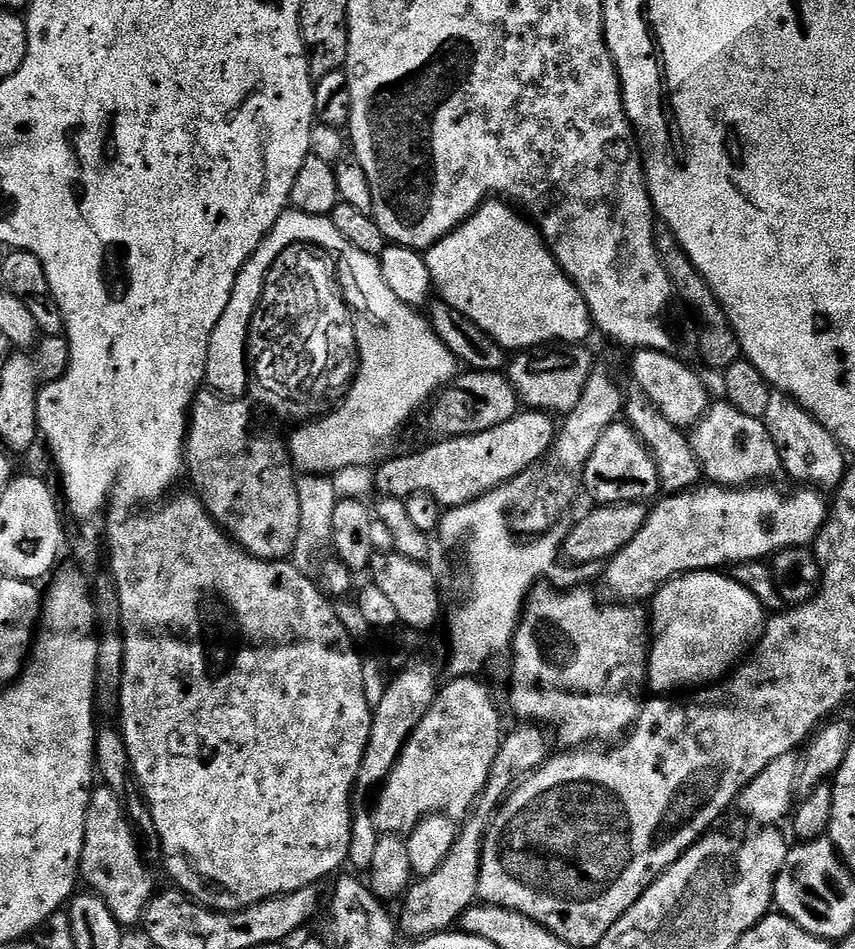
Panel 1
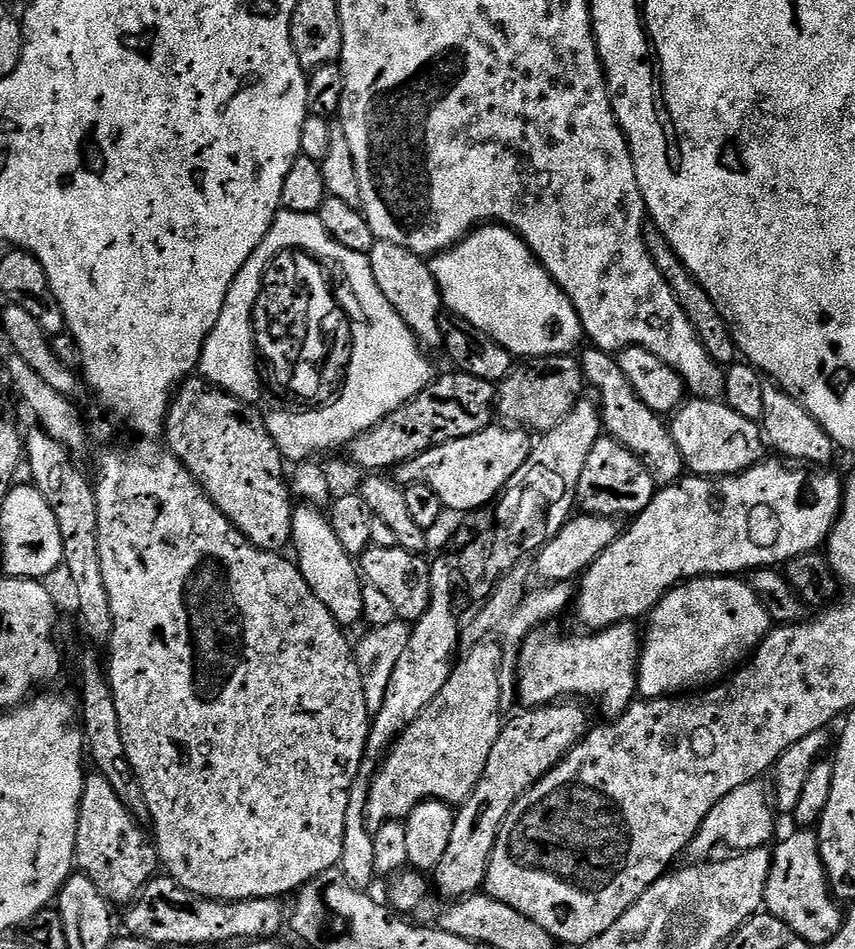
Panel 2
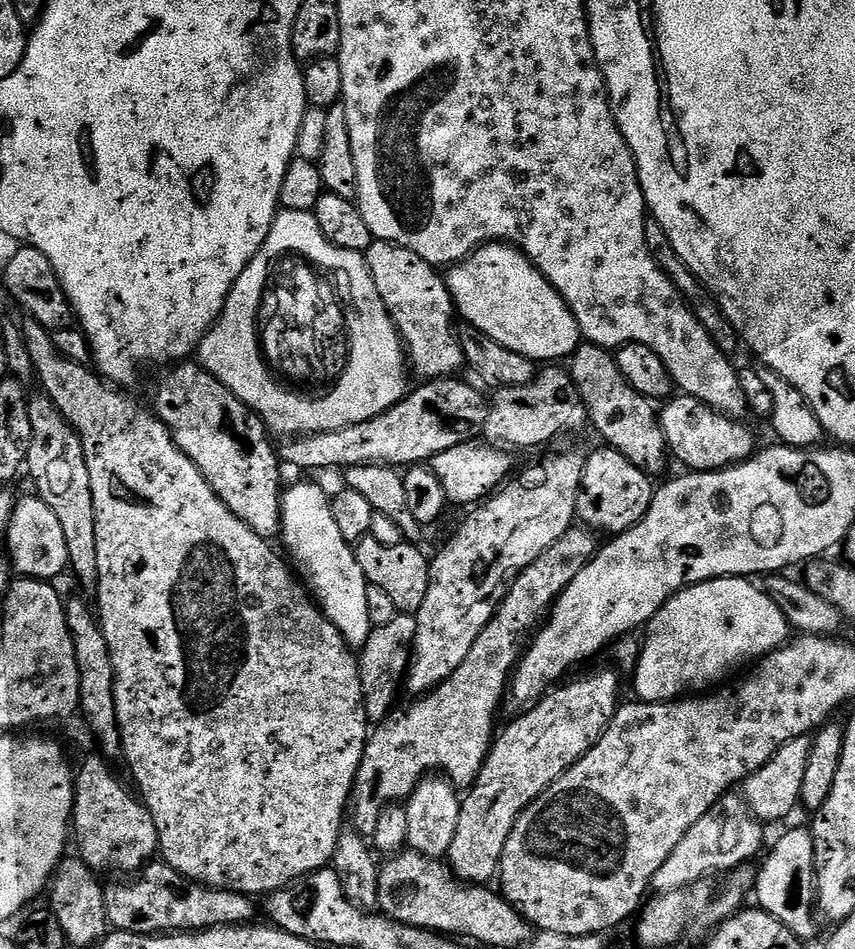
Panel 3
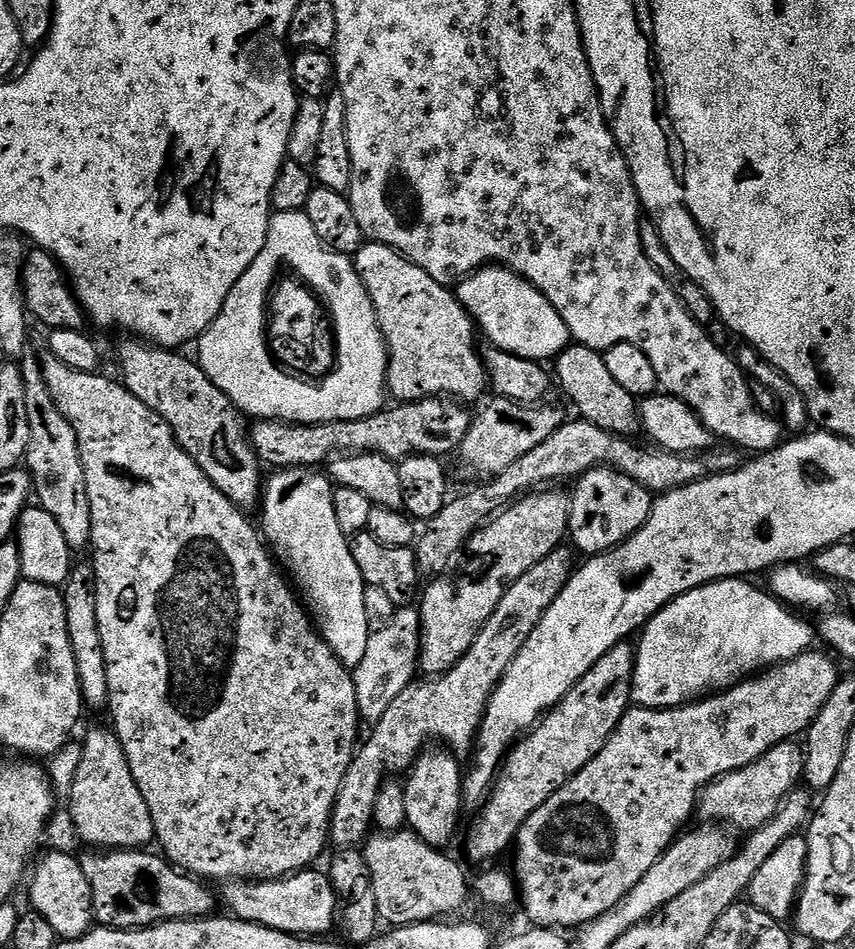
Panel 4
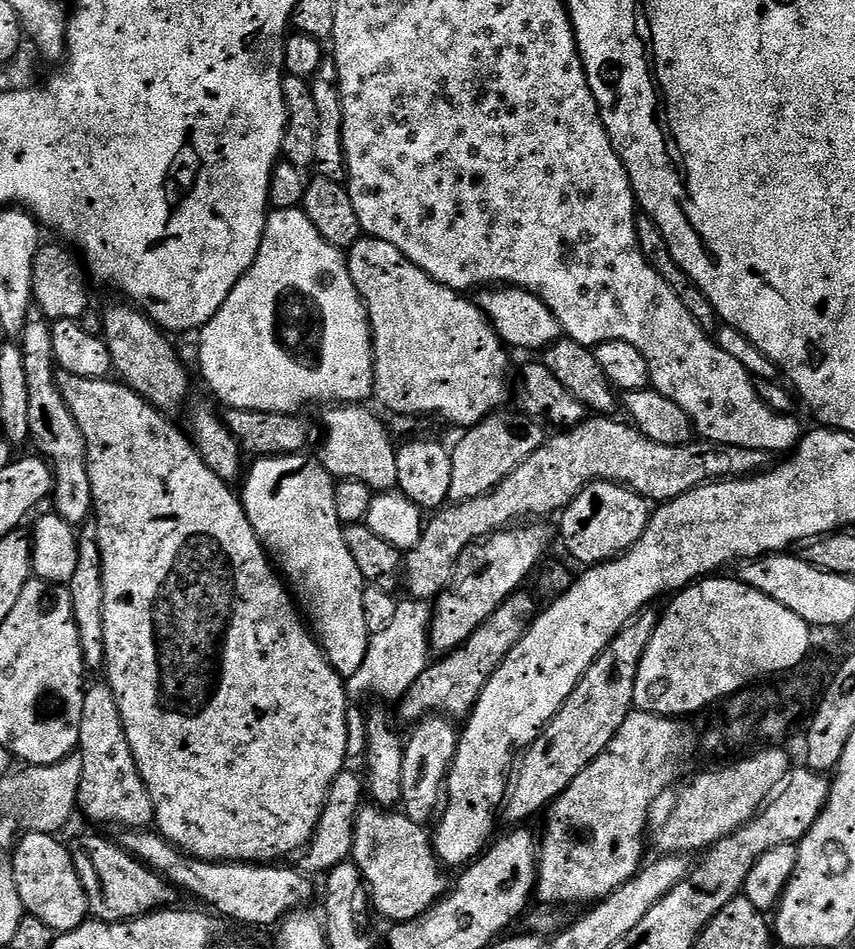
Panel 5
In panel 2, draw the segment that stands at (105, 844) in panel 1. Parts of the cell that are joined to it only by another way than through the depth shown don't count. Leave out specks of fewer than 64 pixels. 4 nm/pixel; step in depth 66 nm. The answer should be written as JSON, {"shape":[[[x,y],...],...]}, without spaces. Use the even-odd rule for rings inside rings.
{"shape":[[[99,774],[89,775],[84,782],[78,814],[75,867],[98,886],[100,893],[113,906],[131,904],[161,867],[160,855],[149,833],[128,813],[110,782]]]}

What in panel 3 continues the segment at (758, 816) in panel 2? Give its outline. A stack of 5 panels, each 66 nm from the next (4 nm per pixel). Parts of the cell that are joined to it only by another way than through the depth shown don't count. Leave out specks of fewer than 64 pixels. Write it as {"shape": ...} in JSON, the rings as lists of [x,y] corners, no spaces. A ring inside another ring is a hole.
{"shape":[[[729,794],[724,796],[710,809],[690,830],[686,830],[686,838],[674,846],[670,858],[662,862],[658,874],[654,874],[652,888],[657,893],[673,892],[700,880],[712,878],[715,872],[727,874],[741,866],[747,865],[764,844],[765,825],[757,820],[748,808],[743,795]]]}

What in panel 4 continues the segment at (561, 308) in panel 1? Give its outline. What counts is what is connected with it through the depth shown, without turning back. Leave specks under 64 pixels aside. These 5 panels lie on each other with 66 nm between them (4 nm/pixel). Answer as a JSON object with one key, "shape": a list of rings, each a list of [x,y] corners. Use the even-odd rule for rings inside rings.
{"shape":[[[485,266],[465,276],[454,288],[456,298],[472,317],[477,329],[488,335],[487,343],[493,348],[501,348],[507,352],[513,352],[515,356],[539,360],[541,362],[551,361],[559,356],[562,349],[567,348],[570,343],[568,327],[562,320],[562,314],[544,297],[535,286],[528,280],[524,280],[511,268],[503,266]]]}

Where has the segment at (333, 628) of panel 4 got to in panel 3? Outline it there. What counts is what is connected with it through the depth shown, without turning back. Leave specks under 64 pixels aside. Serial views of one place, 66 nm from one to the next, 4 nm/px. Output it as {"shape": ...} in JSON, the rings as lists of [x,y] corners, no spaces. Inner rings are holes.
{"shape":[[[296,484],[289,492],[287,489],[280,497],[280,536],[282,541],[284,540],[283,551],[287,553],[290,560],[292,555],[291,563],[305,589],[316,601],[316,607],[338,629],[349,648],[362,649],[374,629],[370,622],[370,610],[366,610],[366,594],[370,585],[368,579],[362,574],[362,566],[358,566],[353,545],[348,544],[346,538],[342,538],[342,533],[338,531],[338,526],[334,523],[329,493],[324,493],[316,484]]]}

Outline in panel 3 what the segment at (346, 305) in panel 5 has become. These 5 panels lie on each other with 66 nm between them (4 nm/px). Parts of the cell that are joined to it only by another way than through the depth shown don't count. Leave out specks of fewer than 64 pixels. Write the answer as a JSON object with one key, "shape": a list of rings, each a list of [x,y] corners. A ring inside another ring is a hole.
{"shape":[[[277,211],[276,221],[270,226],[270,234],[266,234],[266,242],[262,242],[258,254],[254,254],[246,270],[242,270],[240,277],[233,282],[220,316],[208,335],[201,340],[198,360],[206,371],[214,374],[214,378],[227,386],[249,410],[258,413],[265,425],[275,435],[277,432],[280,438],[337,432],[348,424],[366,422],[381,416],[387,408],[393,408],[406,395],[406,349],[400,333],[396,331],[396,324],[374,286],[365,253],[342,250],[330,243],[322,234],[312,212]],[[283,248],[300,248],[300,252],[308,252],[312,260],[320,260],[320,264],[328,264],[328,268],[341,268],[350,278],[352,328],[348,365],[346,374],[342,374],[344,384],[340,384],[340,388],[336,388],[328,400],[320,400],[320,404],[288,396],[287,390],[266,370],[256,340],[252,340],[256,318],[260,314],[260,300],[265,293],[264,264]]]}

